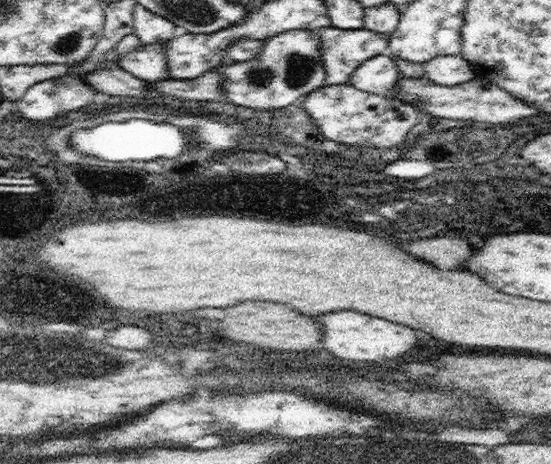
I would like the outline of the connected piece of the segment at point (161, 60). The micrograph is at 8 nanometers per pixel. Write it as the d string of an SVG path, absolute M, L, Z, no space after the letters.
M160 41L149 45L142 44L135 51L119 54L116 63L126 72L148 83L172 79L167 69L166 43L167 41Z

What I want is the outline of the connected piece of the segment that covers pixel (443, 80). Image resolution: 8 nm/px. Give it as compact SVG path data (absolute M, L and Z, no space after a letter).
M460 55L435 56L423 65L425 75L442 86L456 86L475 77L474 67Z

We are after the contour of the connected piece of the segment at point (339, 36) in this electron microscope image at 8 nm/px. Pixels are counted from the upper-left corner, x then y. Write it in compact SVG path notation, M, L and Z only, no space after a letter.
M326 27L316 30L320 37L319 46L322 64L326 71L326 80L329 85L339 85L349 82L349 78L354 71L366 60L375 56L388 54L389 36L379 32L374 32L365 27L359 29L341 29L336 27Z

